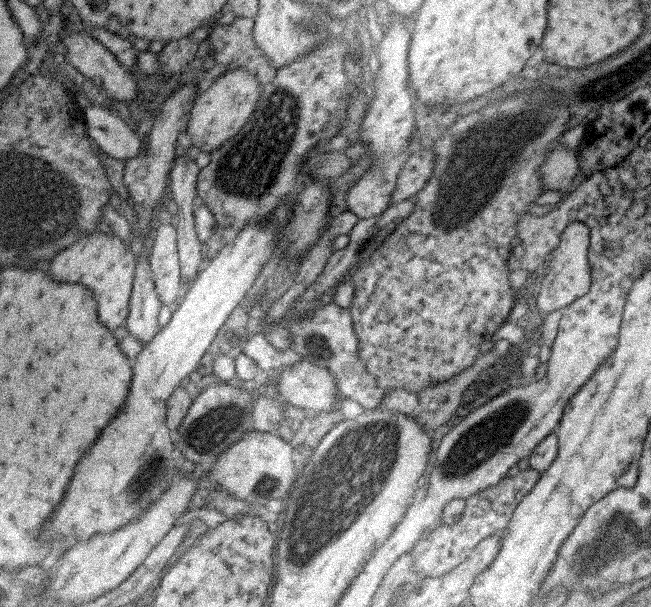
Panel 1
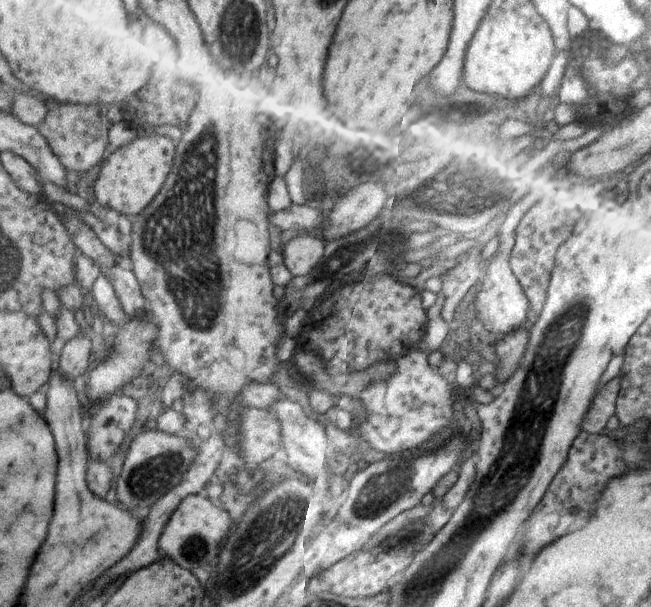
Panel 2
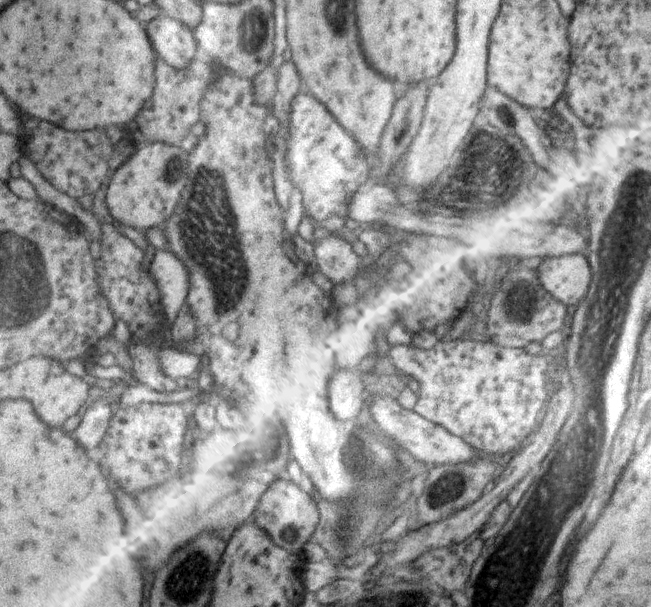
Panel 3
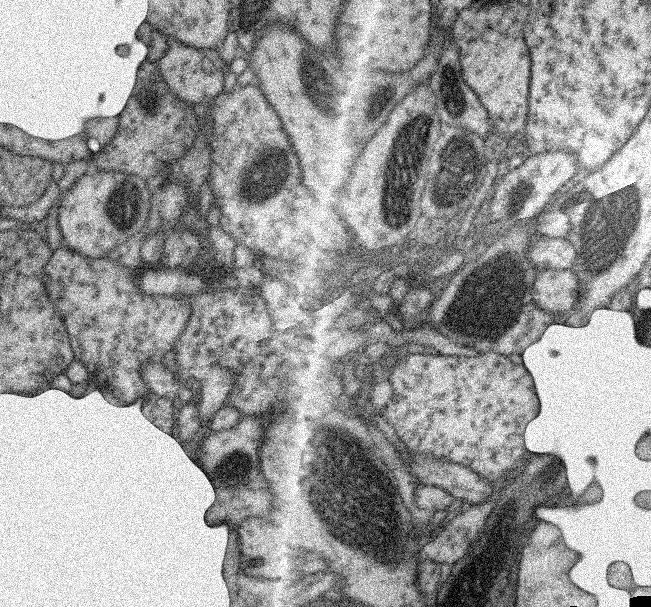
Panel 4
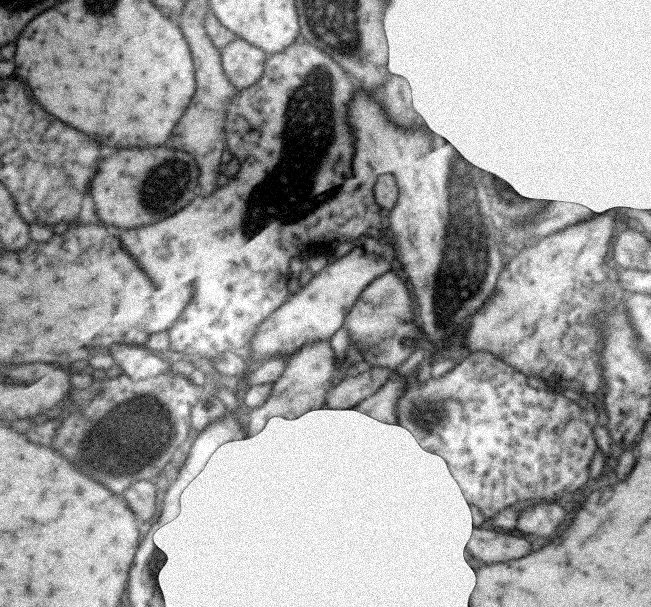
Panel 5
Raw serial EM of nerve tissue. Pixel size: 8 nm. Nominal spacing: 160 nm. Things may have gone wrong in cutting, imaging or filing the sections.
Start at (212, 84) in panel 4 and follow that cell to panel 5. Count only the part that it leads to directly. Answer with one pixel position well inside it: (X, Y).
(245, 63)

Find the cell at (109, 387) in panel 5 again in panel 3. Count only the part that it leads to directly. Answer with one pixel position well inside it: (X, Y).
(144, 447)

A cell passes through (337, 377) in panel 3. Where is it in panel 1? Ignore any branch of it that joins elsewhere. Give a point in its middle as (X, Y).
(305, 386)

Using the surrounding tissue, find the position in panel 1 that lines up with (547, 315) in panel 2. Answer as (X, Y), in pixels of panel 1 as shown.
(624, 293)

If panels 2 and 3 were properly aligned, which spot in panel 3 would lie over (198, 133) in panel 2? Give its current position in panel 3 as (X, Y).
(201, 130)

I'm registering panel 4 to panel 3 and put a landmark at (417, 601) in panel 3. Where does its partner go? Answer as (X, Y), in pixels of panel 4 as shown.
(378, 605)

